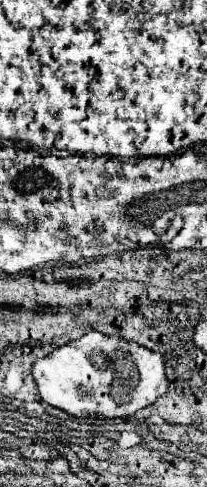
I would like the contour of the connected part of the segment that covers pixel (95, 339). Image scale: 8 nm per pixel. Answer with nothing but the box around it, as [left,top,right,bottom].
[32,330,168,418]

